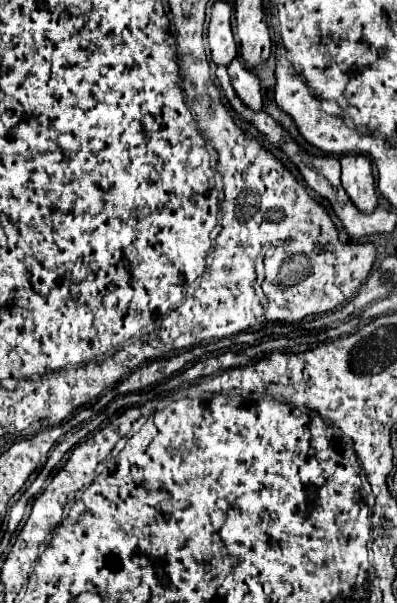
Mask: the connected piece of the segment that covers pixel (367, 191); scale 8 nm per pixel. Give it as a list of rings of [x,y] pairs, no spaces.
[[[351,154],[341,158],[341,180],[351,202],[363,212],[371,214],[377,208],[375,178],[371,172],[369,158],[361,154]]]

